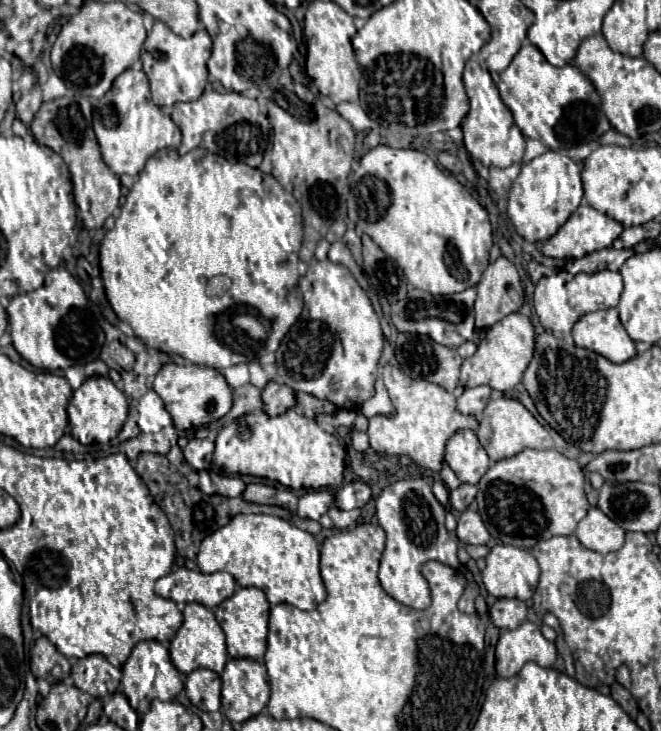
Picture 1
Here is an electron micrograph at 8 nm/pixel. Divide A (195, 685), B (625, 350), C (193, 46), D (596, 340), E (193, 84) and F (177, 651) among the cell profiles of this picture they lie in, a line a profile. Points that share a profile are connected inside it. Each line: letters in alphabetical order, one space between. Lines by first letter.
A
B D
C E
F

